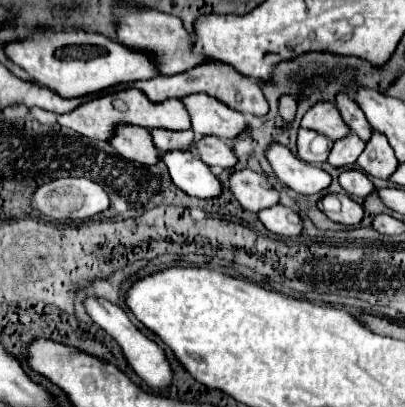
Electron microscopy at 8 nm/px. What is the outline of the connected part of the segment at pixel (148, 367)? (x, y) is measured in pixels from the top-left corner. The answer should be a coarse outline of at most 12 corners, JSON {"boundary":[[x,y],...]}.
{"boundary":[[89,297],[87,313],[119,343],[147,387],[171,387],[165,351],[121,307]]}

